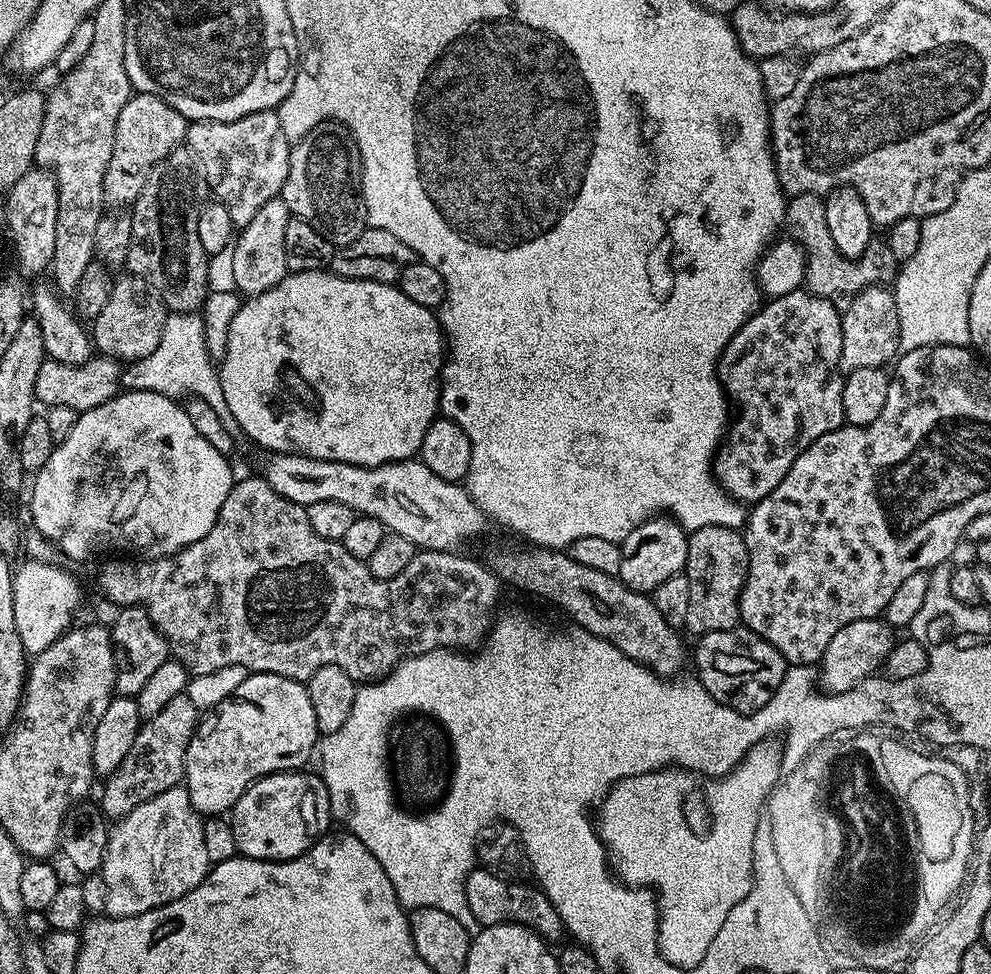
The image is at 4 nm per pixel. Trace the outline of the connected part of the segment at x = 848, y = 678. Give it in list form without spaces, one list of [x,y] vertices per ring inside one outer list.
[[[862,618],[858,622],[850,622],[850,626],[842,626],[842,630],[830,638],[830,646],[826,646],[824,656],[818,662],[818,680],[823,691],[829,694],[845,692],[858,686],[858,682],[877,675],[896,642],[892,625],[883,618]]]

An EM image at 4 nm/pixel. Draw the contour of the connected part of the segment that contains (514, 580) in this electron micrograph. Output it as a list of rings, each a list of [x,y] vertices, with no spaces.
[[[524,546],[521,552],[504,552],[494,563],[494,571],[505,585],[513,584],[532,596],[541,596],[552,604],[557,604],[566,615],[572,619],[571,623],[578,628],[585,628],[590,634],[618,646],[626,658],[646,666],[651,672],[665,678],[676,678],[681,675],[684,668],[684,644],[680,641],[681,633],[671,628],[658,614],[658,606],[654,606],[651,595],[635,592],[623,584],[619,578],[610,574],[601,574],[590,566],[582,566],[570,558],[567,551],[554,548],[538,548]]]

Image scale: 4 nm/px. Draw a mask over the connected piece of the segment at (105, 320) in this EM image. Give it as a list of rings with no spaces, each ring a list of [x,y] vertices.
[[[117,279],[113,283],[106,306],[102,306],[96,319],[91,321],[90,335],[99,355],[117,362],[144,362],[147,361],[147,356],[152,358],[157,355],[158,341],[162,338],[164,323],[167,322],[170,313],[159,296],[143,280],[127,279]]]

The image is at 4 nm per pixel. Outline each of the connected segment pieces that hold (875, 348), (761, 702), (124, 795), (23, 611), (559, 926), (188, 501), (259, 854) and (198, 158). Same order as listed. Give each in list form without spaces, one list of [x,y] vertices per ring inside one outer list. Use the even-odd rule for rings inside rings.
[[[888,286],[863,288],[842,312],[840,368],[845,373],[862,370],[862,366],[884,368],[897,359],[900,351],[900,327],[895,291]]]
[[[737,626],[730,630],[707,632],[696,643],[696,672],[700,685],[720,704],[735,712],[750,713],[762,710],[774,690],[782,686],[786,661],[770,642],[763,640],[748,628]]]
[[[186,694],[173,698],[161,712],[141,723],[138,738],[134,738],[134,746],[130,746],[130,754],[126,754],[122,766],[103,781],[104,793],[98,799],[98,807],[105,817],[119,818],[130,814],[134,806],[142,806],[142,802],[162,794],[162,790],[177,787],[183,781],[186,750],[190,738],[196,733],[197,723],[198,710]]]
[[[25,559],[25,564],[21,568],[17,567],[12,574],[12,593],[14,594],[14,626],[18,630],[18,638],[22,638],[22,646],[29,657],[35,658],[42,654],[59,636],[64,635],[69,628],[73,627],[76,611],[80,608],[80,599],[84,592],[80,589],[80,584],[64,568],[59,568],[59,563],[48,563],[46,561],[36,561]]]
[[[483,866],[473,867],[466,878],[466,902],[470,902],[470,914],[477,925],[490,924],[521,924],[531,932],[536,932],[545,942],[565,939],[566,929],[558,910],[546,898],[539,887],[531,883],[520,884],[516,878],[501,878],[494,872],[489,872]],[[532,887],[532,888],[531,888]]]
[[[135,390],[121,391],[112,400],[102,402],[102,406],[94,406],[94,410],[86,410],[80,413],[78,422],[74,422],[74,430],[70,435],[50,454],[50,462],[42,466],[39,472],[35,473],[32,484],[32,523],[31,527],[40,531],[49,543],[55,545],[59,555],[69,556],[72,560],[88,560],[95,552],[108,552],[111,548],[133,548],[136,554],[151,554],[157,556],[173,556],[178,550],[198,542],[214,526],[218,518],[218,510],[222,510],[222,502],[226,502],[226,494],[230,494],[234,483],[232,468],[229,457],[222,455],[198,430],[194,430],[190,418],[186,414],[184,404],[177,402],[172,396],[163,392],[149,390],[138,392]]]
[[[293,770],[263,776],[246,789],[231,810],[236,851],[252,860],[293,860],[329,831],[331,814],[328,791],[319,775]]]
[[[262,110],[233,120],[193,120],[188,126],[186,147],[204,177],[207,191],[230,210],[237,229],[244,228],[266,202],[280,195],[292,153],[276,110]]]

